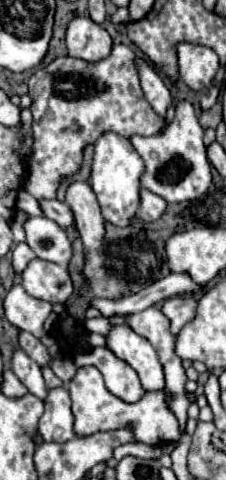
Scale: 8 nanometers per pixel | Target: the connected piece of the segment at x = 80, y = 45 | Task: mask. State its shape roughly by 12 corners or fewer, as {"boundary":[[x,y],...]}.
{"boundary":[[91,17],[67,27],[71,57],[101,61],[111,53],[111,37]]}

